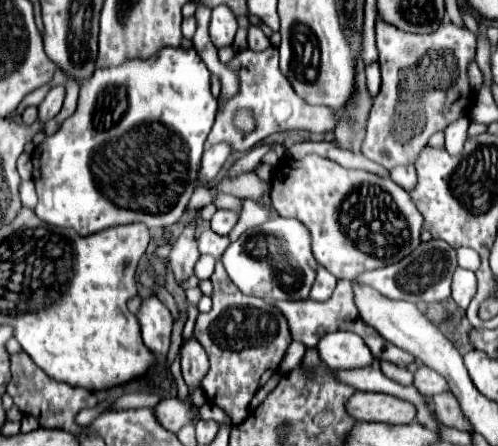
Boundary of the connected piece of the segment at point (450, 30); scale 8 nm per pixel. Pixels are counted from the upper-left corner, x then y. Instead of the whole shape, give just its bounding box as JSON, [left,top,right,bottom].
[361,19,475,169]

